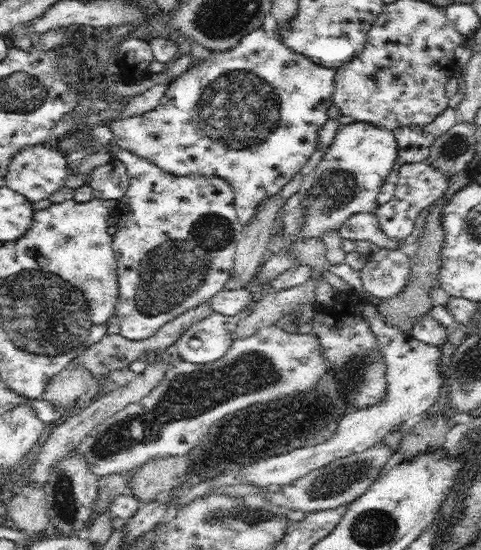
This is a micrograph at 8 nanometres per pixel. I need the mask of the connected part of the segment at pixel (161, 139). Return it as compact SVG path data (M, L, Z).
M259 28L257 31L246 35L238 43L237 47L227 52L212 52L206 60L200 59L187 72L176 77L167 90L165 97L151 111L145 112L141 116L117 117L109 123L109 126L112 128L115 145L119 145L119 147L128 149L129 151L134 151L154 161L159 167L163 168L163 171L169 171L177 175L215 176L216 178L225 180L233 190L234 206L236 207L240 221L244 225L250 221L251 215L255 213L255 207L267 195L273 195L273 193L280 191L290 178L296 172L299 172L300 168L307 161L307 158L316 151L317 130L328 120L326 111L332 105L333 75L335 75L334 68L318 66L309 60L309 58L291 52L289 48L283 47L283 44L277 40L277 36L273 32Z

